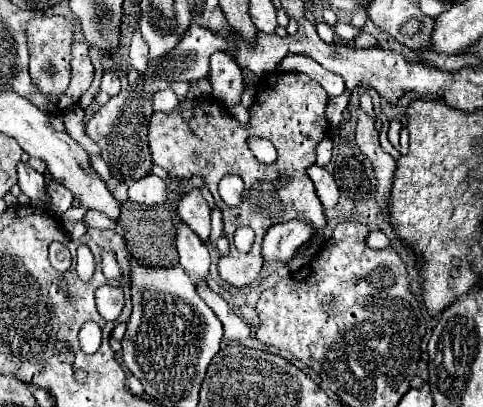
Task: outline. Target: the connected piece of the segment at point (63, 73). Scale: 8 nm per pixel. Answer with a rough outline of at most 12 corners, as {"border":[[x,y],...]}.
{"border":[[27,24],[29,74],[45,94],[67,90],[74,26]]}

